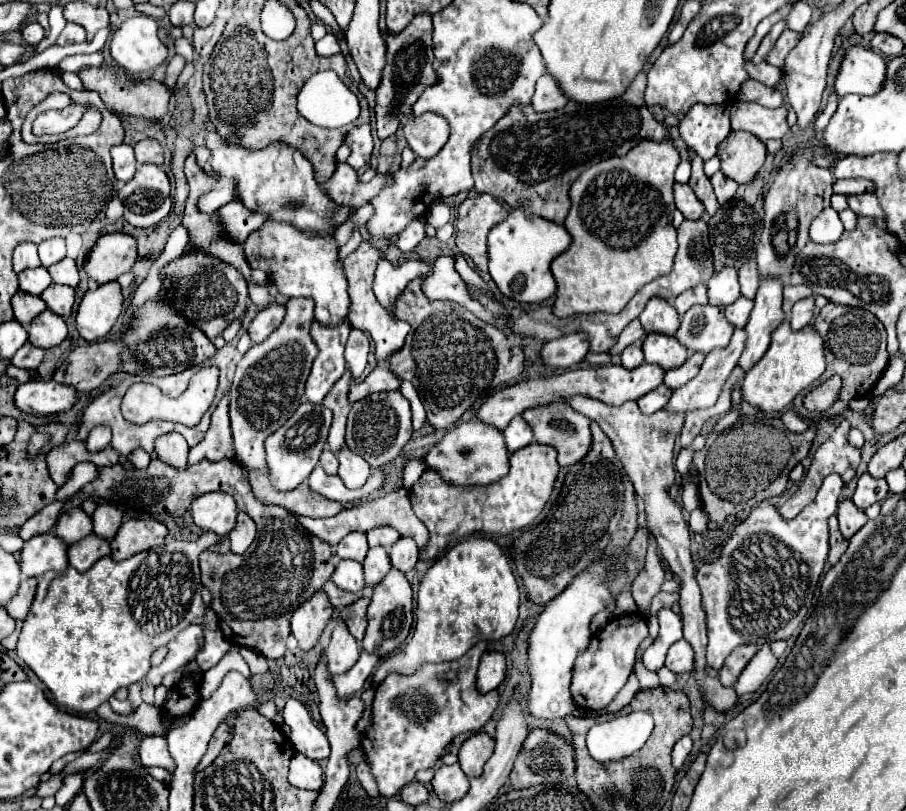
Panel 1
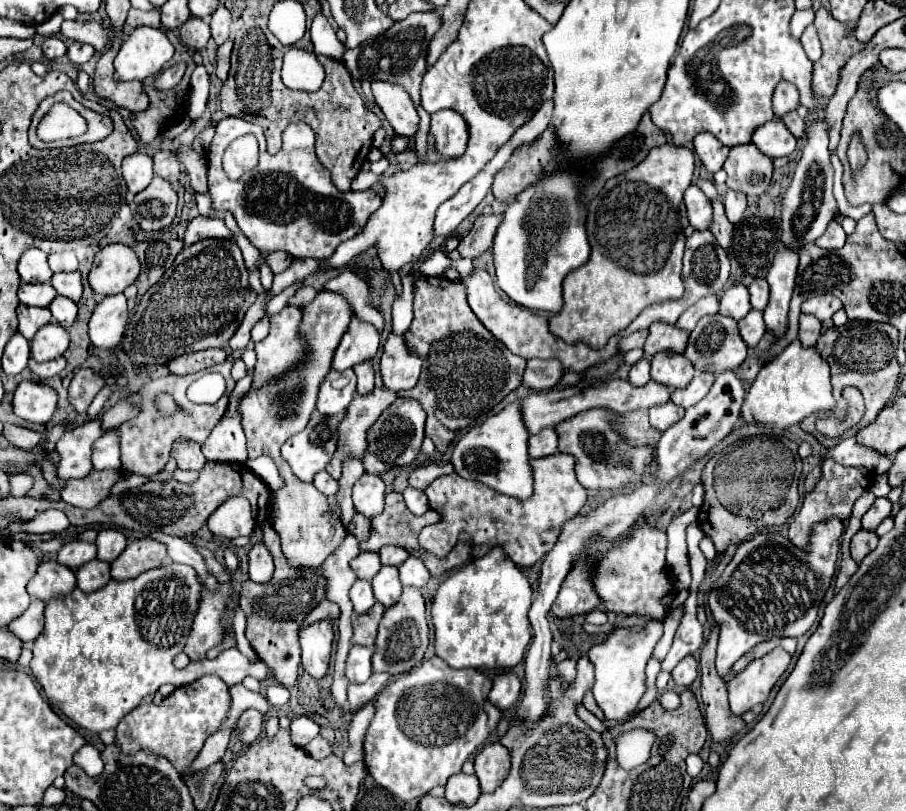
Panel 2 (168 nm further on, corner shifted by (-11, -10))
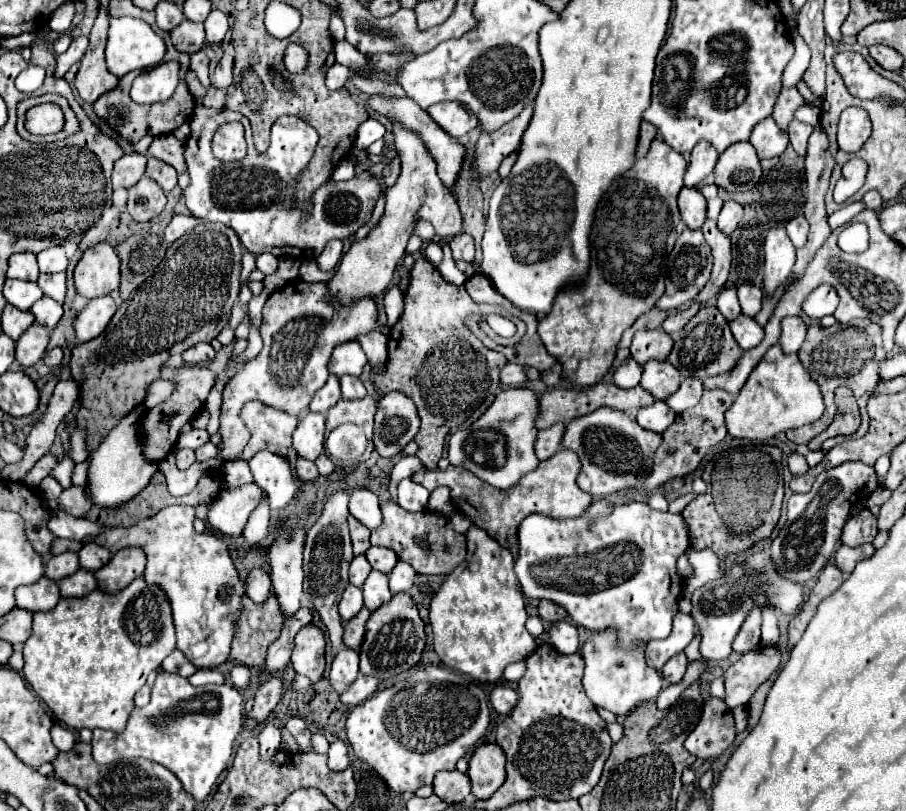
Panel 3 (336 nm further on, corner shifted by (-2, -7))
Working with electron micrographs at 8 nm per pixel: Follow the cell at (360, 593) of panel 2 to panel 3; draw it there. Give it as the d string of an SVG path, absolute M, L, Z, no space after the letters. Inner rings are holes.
M348 586L346 590L344 590L344 594L342 594L342 600L338 602L338 614L340 614L340 618L344 620L344 622L348 622L348 620L352 620L352 616L356 616L358 612L360 612L360 608L362 608L364 604L362 604L362 590L358 588L358 586Z

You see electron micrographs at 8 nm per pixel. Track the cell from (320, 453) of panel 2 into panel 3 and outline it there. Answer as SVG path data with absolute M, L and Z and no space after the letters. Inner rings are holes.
M308 412L294 432L294 450L308 458L316 460L324 452L324 416Z

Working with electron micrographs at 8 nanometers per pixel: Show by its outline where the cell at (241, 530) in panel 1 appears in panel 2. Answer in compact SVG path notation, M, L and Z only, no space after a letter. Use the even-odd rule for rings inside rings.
M257 541L249 549L249 577L257 583L267 583L273 575L273 557L263 541Z

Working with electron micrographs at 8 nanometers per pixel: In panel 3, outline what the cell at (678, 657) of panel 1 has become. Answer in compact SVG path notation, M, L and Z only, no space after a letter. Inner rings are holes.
M680 652L680 654L672 656L672 658L664 664L662 676L664 676L668 682L672 682L672 684L674 684L674 682L680 682L682 676L684 676L684 672L686 672L686 664L688 664L686 654Z

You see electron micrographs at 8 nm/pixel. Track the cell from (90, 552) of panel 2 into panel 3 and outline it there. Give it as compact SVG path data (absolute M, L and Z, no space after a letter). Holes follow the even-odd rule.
M64 552L64 554L58 554L58 556L50 558L50 562L46 564L46 576L54 582L60 582L62 578L70 576L78 568L80 568L78 566L78 554Z

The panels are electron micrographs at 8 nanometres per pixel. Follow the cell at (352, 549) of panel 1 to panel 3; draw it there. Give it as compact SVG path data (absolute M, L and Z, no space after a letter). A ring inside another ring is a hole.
M356 556L350 562L350 584L354 584L354 586L360 588L364 584L364 580L368 578L370 570L372 570L372 566L368 564L366 556Z

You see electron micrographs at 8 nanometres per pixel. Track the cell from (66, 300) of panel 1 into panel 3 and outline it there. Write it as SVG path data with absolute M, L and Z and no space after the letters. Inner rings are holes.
M44 296L32 306L32 314L36 318L36 324L52 330L58 324L58 320L62 318L62 306L58 302L50 300L48 296Z

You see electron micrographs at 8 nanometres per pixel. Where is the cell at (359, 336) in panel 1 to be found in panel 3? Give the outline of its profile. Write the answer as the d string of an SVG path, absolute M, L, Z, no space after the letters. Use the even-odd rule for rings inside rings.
M342 376L340 388L342 388L342 398L348 398L348 400L356 400L356 398L366 396L366 388L360 382L360 378L356 378L356 376Z

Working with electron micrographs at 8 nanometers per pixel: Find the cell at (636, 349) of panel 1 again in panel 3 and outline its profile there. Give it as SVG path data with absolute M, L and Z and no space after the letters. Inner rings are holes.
M632 358L622 362L614 376L612 376L612 382L616 382L620 388L632 388L632 386L638 386L640 384L640 376L642 376L642 368L640 364L636 364Z

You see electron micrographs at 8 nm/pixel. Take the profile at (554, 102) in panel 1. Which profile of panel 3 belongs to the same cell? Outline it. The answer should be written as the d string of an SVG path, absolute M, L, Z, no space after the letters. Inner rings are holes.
M528 104L514 120L510 120L508 124L500 126L494 132L484 132L480 136L476 148L476 162L474 162L474 170L480 174L480 178L498 170L502 160L512 152L516 152L520 138L532 118L532 112L534 108Z

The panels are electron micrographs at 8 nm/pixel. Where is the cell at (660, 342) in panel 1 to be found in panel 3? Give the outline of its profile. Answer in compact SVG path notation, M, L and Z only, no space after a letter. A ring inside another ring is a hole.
M656 360L644 364L640 386L646 392L650 392L656 400L666 400L670 394L676 392L678 384L680 384L680 372L676 372L672 364L656 362Z

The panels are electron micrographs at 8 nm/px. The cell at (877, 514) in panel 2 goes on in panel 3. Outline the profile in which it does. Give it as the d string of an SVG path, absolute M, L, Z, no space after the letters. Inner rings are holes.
M864 508L858 516L850 518L844 528L842 528L842 536L840 536L840 542L850 546L850 548L856 548L860 544L866 544L866 542L872 542L874 536L876 536L878 528L876 528L876 516Z

